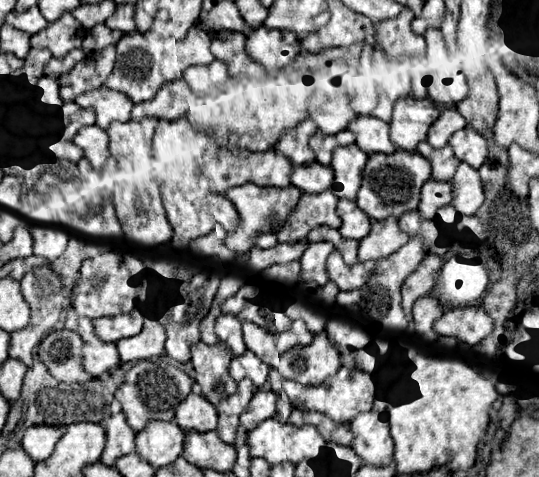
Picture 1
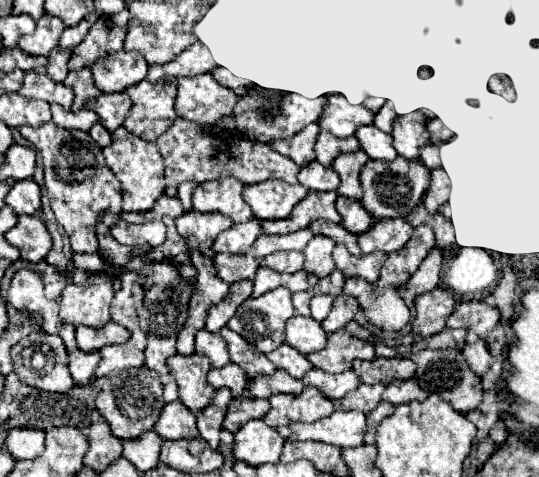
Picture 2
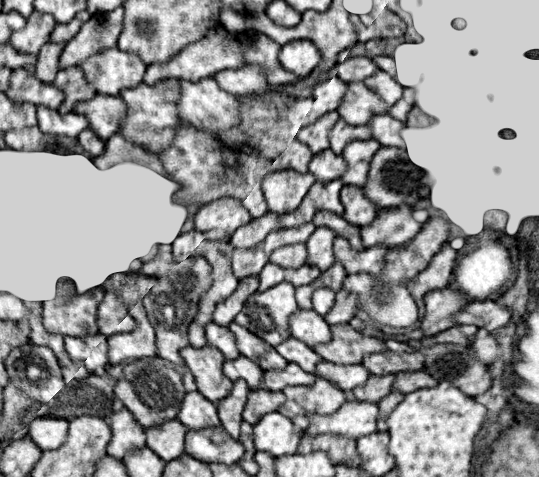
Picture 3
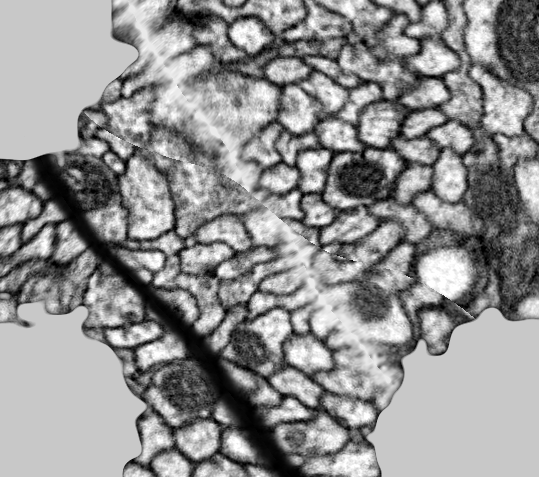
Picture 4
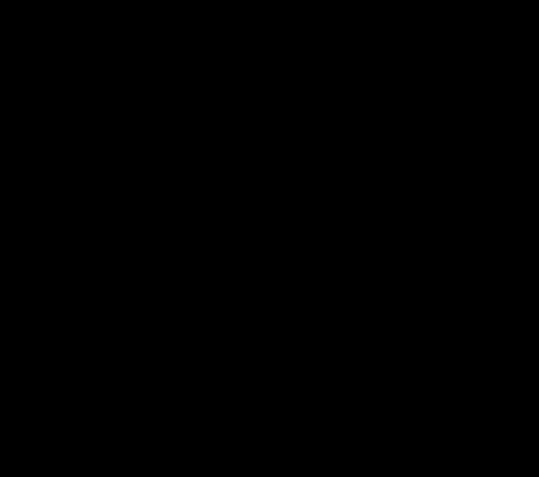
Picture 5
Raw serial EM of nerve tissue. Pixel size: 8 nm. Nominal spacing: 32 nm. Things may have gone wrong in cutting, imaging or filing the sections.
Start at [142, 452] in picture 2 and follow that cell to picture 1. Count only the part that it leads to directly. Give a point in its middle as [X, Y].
[160, 444]

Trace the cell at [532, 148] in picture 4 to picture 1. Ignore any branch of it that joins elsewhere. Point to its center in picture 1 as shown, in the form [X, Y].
[523, 167]

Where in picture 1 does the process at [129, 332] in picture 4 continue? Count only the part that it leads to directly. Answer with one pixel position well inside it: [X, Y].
[108, 329]

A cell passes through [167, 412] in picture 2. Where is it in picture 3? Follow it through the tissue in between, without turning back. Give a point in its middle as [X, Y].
[198, 411]

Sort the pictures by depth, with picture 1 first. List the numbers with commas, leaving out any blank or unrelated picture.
1, 4, 3, 2

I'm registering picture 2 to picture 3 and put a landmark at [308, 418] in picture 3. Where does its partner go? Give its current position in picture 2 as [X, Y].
[290, 426]

